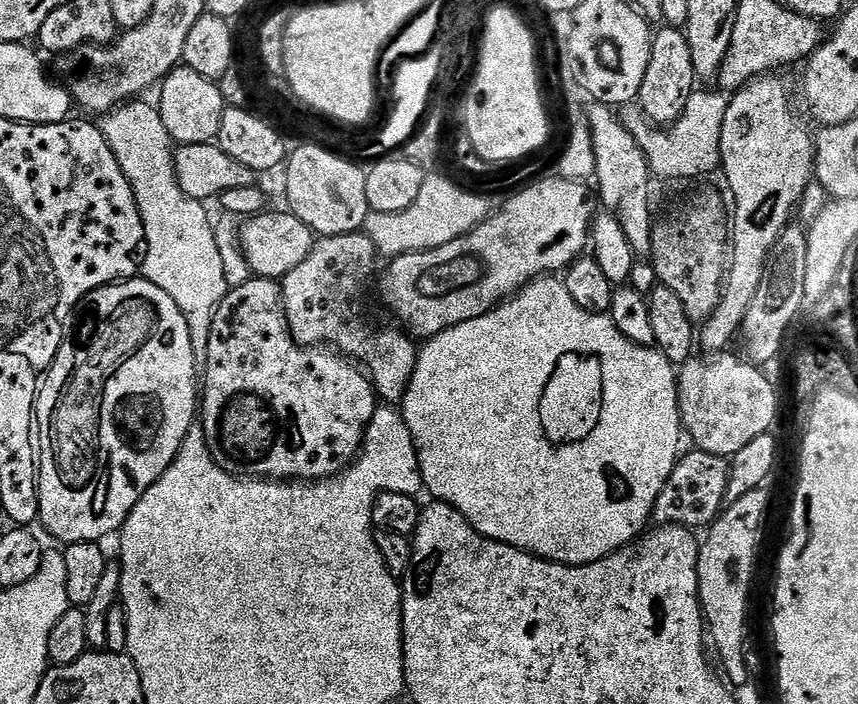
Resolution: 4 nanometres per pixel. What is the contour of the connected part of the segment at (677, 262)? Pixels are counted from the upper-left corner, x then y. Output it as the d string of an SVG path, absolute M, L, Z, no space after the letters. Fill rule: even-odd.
M696 188L676 200L664 213L655 217L652 226L652 254L650 261L656 271L656 279L666 285L686 306L686 314L694 322L708 320L720 301L724 289L724 277L730 263L730 212L726 200L712 188Z

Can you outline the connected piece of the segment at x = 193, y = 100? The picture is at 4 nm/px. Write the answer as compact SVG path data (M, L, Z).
M177 66L164 77L159 92L158 109L162 121L177 145L210 144L219 137L226 105L217 81L207 80L193 68Z

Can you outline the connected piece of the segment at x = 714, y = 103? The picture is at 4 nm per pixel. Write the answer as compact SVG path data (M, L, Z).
M697 90L686 102L684 113L667 130L644 132L646 120L639 111L623 113L622 119L633 138L638 141L648 157L648 167L653 177L664 180L696 180L720 168L720 143L722 122L726 118L729 97L723 91Z

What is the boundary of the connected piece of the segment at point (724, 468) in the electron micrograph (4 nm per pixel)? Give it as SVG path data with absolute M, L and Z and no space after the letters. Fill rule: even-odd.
M699 450L691 451L685 451L681 455L670 478L666 478L666 486L662 486L662 494L658 494L658 502L654 502L651 519L653 525L677 524L683 528L704 530L719 518L725 507L731 463L718 454Z

